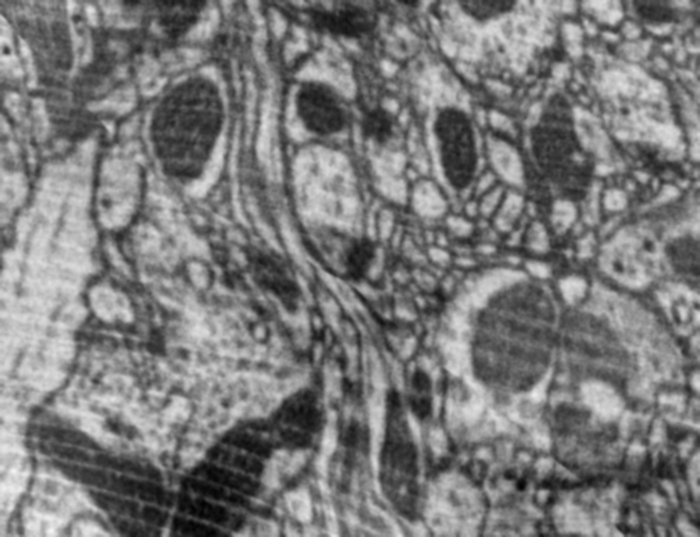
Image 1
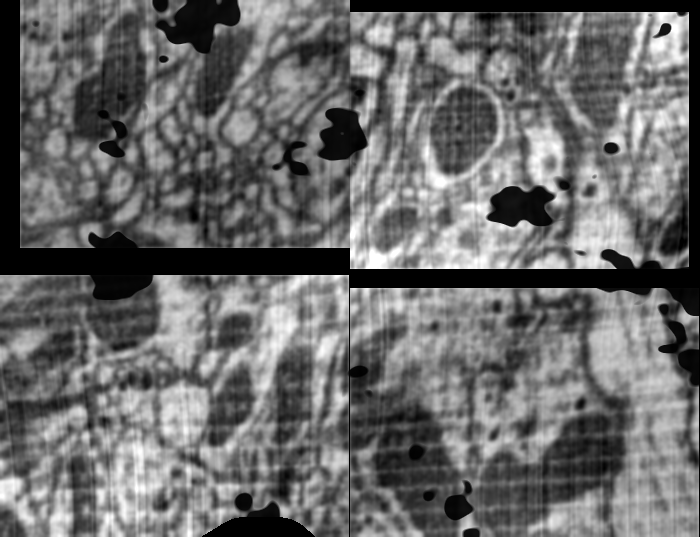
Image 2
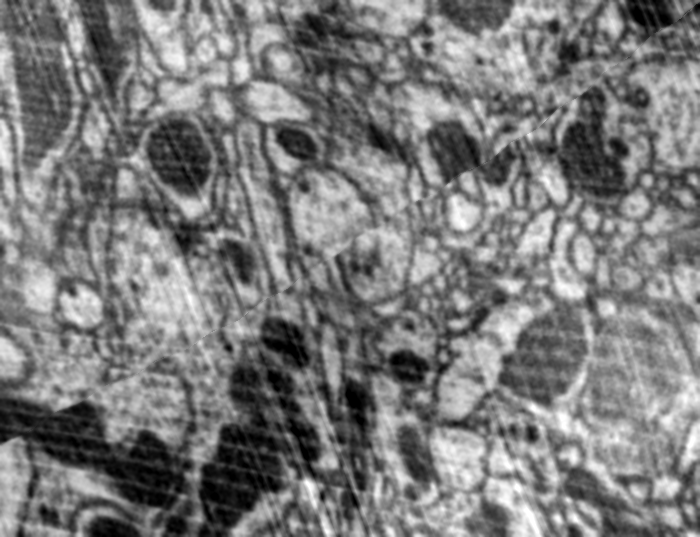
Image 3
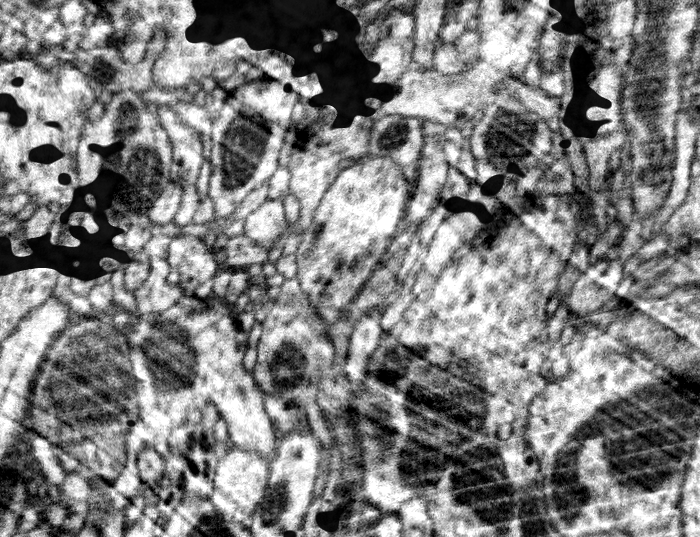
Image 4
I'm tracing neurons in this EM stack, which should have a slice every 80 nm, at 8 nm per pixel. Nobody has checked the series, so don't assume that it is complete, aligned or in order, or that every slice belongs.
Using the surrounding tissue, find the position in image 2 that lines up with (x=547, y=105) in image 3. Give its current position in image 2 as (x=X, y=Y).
(x=140, y=13)

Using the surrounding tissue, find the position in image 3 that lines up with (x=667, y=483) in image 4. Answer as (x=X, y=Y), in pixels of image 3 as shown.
(x=38, y=457)

